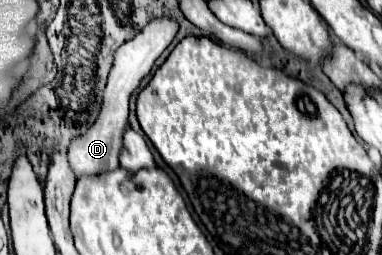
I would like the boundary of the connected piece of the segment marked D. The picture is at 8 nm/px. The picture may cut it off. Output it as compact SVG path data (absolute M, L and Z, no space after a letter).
M165 16L151 18L139 34L135 34L131 40L123 42L115 50L99 116L83 134L73 136L69 144L69 164L75 172L75 178L83 174L101 174L105 170L119 168L119 150L123 146L121 132L125 130L127 116L129 116L129 98L139 88L139 82L149 74L151 66L161 56L161 52L171 44L177 30L179 30L179 24L173 18L165 18Z

